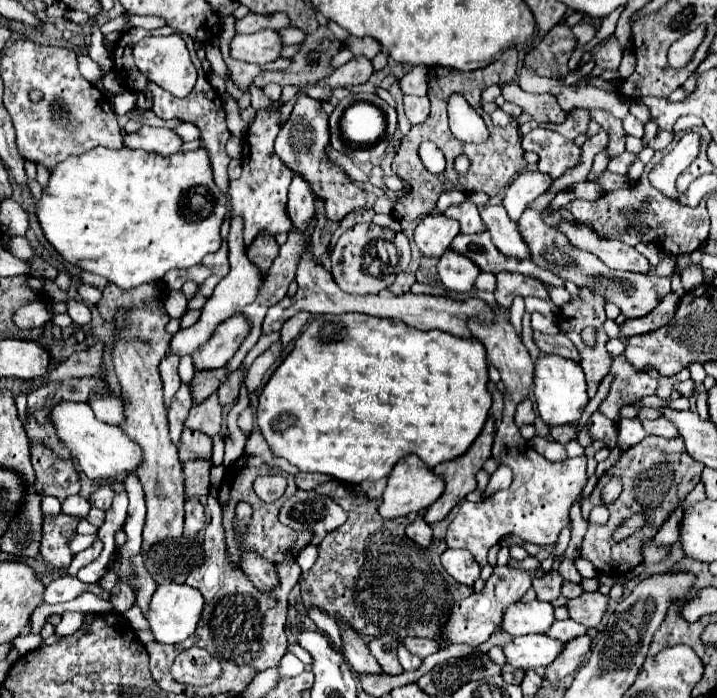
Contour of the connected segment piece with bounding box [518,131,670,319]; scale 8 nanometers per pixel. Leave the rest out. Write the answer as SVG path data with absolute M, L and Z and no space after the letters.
M600 131L598 135L590 137L590 139L582 145L582 155L580 155L578 165L570 167L562 177L554 179L552 189L548 189L544 195L540 195L540 197L522 213L522 217L518 219L518 225L520 225L520 233L522 233L524 241L526 241L528 247L530 247L532 261L534 261L536 265L540 265L542 269L548 269L548 271L556 273L558 277L562 277L562 279L566 279L566 281L576 283L578 287L590 287L590 291L594 291L594 293L598 293L600 297L604 297L606 301L614 303L614 305L622 311L624 317L636 319L636 317L644 317L644 315L652 313L652 309L670 293L670 277L660 277L660 275L656 275L654 271L648 271L648 273L630 273L630 271L618 271L618 269L614 271L614 269L608 269L598 257L594 257L594 255L590 255L590 253L586 253L586 251L574 249L574 247L568 243L568 239L566 239L558 229L546 225L546 223L540 219L540 211L550 205L550 201L558 195L558 191L562 191L566 185L584 181L584 179L588 177L594 155L600 153L606 143L608 143L606 131Z

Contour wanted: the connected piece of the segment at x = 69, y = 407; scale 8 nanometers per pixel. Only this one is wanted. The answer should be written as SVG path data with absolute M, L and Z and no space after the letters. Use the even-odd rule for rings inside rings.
M58 401L50 411L50 423L56 429L58 439L68 447L70 455L80 461L80 469L86 477L104 483L120 481L122 471L134 471L140 465L140 447L130 441L120 427L106 425L98 421L88 403L74 403L74 401Z

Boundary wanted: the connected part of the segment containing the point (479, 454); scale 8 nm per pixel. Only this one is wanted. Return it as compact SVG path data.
M488 417L484 429L482 429L480 435L476 437L476 441L468 447L466 453L462 453L462 455L456 457L454 461L444 461L444 463L440 463L440 465L434 467L434 471L436 471L440 477L444 477L444 481L446 481L446 489L444 489L444 493L440 495L440 499L438 499L436 503L432 503L432 505L426 509L426 517L424 517L426 523L442 521L442 519L452 511L452 507L454 507L460 499L464 499L470 491L476 489L476 473L478 473L478 471L482 469L482 465L490 459L490 451L492 451L494 435L496 435L496 421L494 421L492 417Z

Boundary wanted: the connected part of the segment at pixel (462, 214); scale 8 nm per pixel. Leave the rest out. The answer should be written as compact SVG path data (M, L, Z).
M464 201L460 205L452 205L444 211L446 217L452 217L460 223L460 233L480 233L484 229L484 223L478 215L478 207L472 201Z

